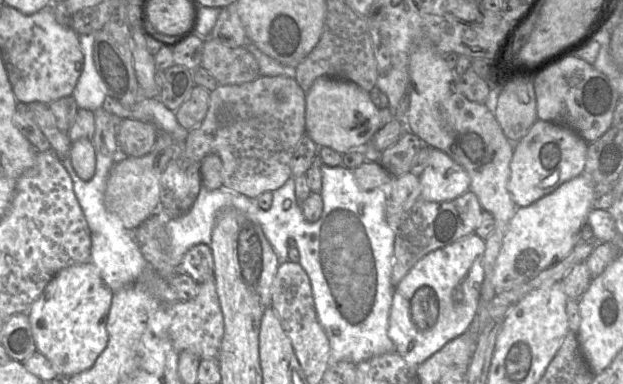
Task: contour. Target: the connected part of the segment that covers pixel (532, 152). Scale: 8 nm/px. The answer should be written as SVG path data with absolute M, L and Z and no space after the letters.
M537 119L513 148L508 191L516 206L529 206L552 193L564 182L581 175L586 162L587 147L588 143L570 128Z

